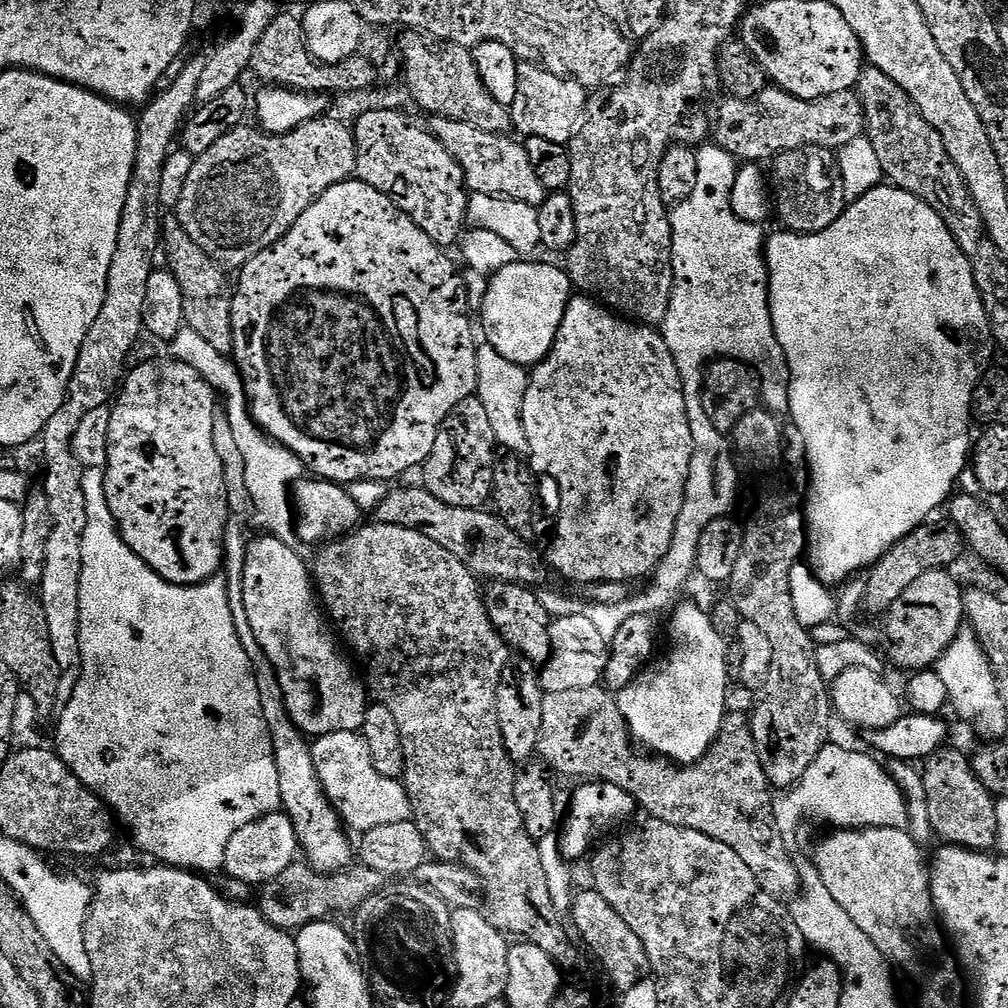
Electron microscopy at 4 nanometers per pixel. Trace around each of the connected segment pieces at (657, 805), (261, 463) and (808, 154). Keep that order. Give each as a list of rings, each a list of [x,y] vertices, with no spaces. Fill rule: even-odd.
[[[607,687],[549,692],[542,702],[542,734],[538,756],[554,771],[561,772],[564,776],[577,776],[577,781],[616,783],[622,790],[628,791],[637,805],[641,809],[645,808],[648,811],[647,815],[653,820],[698,830],[718,842],[726,842],[742,862],[750,867],[764,890],[777,898],[788,898],[795,895],[800,887],[796,861],[793,853],[784,845],[784,839],[778,829],[770,785],[758,758],[749,717],[745,713],[743,716],[740,712],[734,712],[725,715],[718,738],[709,746],[708,753],[701,760],[692,764],[678,764],[655,754],[639,756],[636,753],[638,748],[634,743],[634,737],[628,731],[624,715],[618,710],[615,695]],[[739,824],[740,832],[735,836],[732,831]]]
[[[188,325],[183,327],[177,332],[172,341],[169,343],[170,348],[169,355],[175,360],[180,360],[188,366],[194,366],[198,374],[202,374],[204,380],[221,395],[226,394],[227,407],[224,408],[224,412],[228,415],[230,427],[232,429],[233,437],[235,437],[235,443],[241,451],[245,463],[246,471],[246,485],[248,491],[250,491],[250,498],[252,504],[253,521],[261,528],[265,533],[278,538],[280,541],[286,542],[287,545],[297,547],[299,545],[299,538],[297,536],[296,529],[296,516],[294,508],[290,499],[290,493],[292,485],[298,482],[304,474],[304,467],[301,460],[293,454],[288,448],[284,448],[275,440],[269,439],[267,435],[260,428],[256,427],[256,421],[251,416],[251,409],[247,400],[247,395],[244,388],[244,382],[241,378],[239,368],[233,359],[230,359],[223,351],[218,347],[205,340],[203,336],[200,336],[196,330],[192,329]]]
[[[802,146],[786,150],[771,161],[770,192],[774,197],[774,212],[780,215],[785,229],[790,232],[821,232],[844,213],[846,185],[841,161],[837,153],[822,146]]]

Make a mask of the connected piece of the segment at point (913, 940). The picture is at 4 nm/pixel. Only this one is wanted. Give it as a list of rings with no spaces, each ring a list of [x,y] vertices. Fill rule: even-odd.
[[[854,828],[836,830],[816,848],[814,863],[830,894],[849,914],[878,950],[893,965],[924,960],[928,952],[936,952],[944,944],[945,933],[932,904],[932,873],[924,852],[916,840],[903,828]]]

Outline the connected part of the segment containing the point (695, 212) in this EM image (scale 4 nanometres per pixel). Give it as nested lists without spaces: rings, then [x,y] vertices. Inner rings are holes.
[[[705,142],[695,149],[697,156],[697,182],[692,187],[692,193],[684,201],[678,203],[671,209],[670,219],[672,221],[672,297],[668,313],[662,325],[662,335],[670,354],[678,362],[695,362],[698,358],[704,358],[711,362],[717,358],[727,358],[729,360],[743,360],[745,364],[752,365],[760,373],[760,383],[766,386],[762,392],[762,400],[773,413],[782,414],[788,412],[788,403],[790,402],[790,386],[792,385],[792,376],[788,373],[788,363],[786,354],[778,342],[778,338],[772,335],[772,329],[769,328],[768,318],[770,306],[768,305],[768,266],[766,263],[766,232],[760,224],[751,224],[738,214],[734,214],[732,209],[732,191],[734,190],[734,178],[738,161],[735,156],[727,152],[725,148],[720,147],[715,142]]]

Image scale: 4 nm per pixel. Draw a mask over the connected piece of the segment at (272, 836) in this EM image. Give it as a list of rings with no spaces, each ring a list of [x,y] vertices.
[[[283,811],[269,812],[254,822],[242,826],[226,846],[224,868],[227,875],[234,880],[243,880],[249,886],[263,886],[272,881],[291,864],[297,863],[301,851],[298,838],[295,836],[291,818]]]

